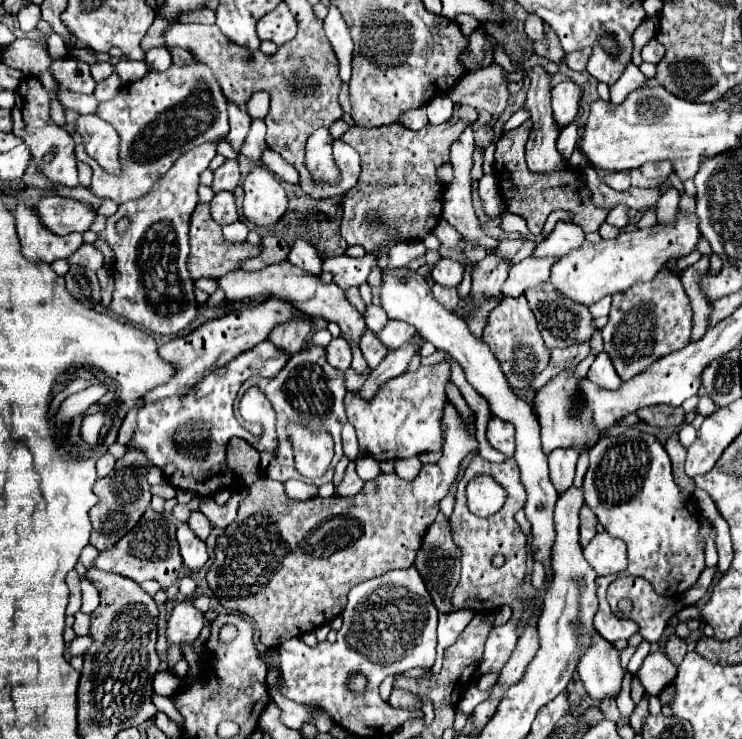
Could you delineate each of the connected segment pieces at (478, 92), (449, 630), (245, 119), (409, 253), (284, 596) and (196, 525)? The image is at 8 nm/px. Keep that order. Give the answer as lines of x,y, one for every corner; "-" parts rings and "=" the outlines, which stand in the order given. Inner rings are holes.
491,64
487,68
469,72
449,92
449,98
455,104
471,106
477,110
487,110
495,118
505,110
507,106
507,82
505,82
505,70
497,64
=
439,612
438,614
438,627
437,627
437,656
435,664
430,671
426,674
428,677
436,675
441,671
443,664
443,650
453,644
457,640
457,636
463,632
463,628
471,622
475,614
473,612
=
227,102
227,112
229,112
229,126
231,126
227,140
231,142
231,146
239,154
239,146
243,144
243,140
249,132
249,126
251,126
251,118
247,112
241,112
239,106
233,102
=
401,242
391,246
389,248
389,263
388,266
383,269
393,270
393,268
401,267
417,257
423,256
426,252
426,247
422,242
=
451,404
445,410
443,430
443,458
437,464
423,464
421,472
411,482
399,478
395,472
381,472
375,480
365,482
363,490
355,496
315,496
301,502
289,500
281,482
259,478
249,488
249,496
239,504
235,522
225,528
223,536
219,536
215,560
207,572
207,582
221,606
251,616
253,624
261,632
261,642
267,648
275,648
289,638
307,634
311,628
319,628
341,616
349,590
359,582
371,580
395,568
409,568
425,528
429,528
439,512
439,500
447,496
447,490
459,472
461,460
467,454
477,454
479,448
475,436
465,432
463,420
=
193,512
191,518
187,520
189,526
193,526
193,532
201,538
201,540
207,540
209,536
209,530
211,530
211,524
207,520
207,516
203,512

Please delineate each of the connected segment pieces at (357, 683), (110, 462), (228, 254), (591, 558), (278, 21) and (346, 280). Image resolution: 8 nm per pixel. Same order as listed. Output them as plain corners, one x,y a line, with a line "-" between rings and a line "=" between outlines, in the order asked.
353,674
353,676
349,678
349,682
347,682
347,688
349,688
349,692
353,692
353,694
363,694
365,688
367,688
367,678
365,678
363,674
=
107,452
107,454
103,454
103,456
97,460
97,474
103,478
103,476
107,476
107,474
113,470
113,466
115,466
115,458
=
199,202
193,216
191,216
191,240
189,240
189,246
191,246
191,254
189,254
189,260
187,260
187,268
189,272
197,278
221,278
233,270
239,270
241,264
249,258
255,258
261,254
261,246
259,244
249,244
249,242
241,242
241,244
229,244
223,240
221,236
221,226
211,218
211,206
209,204
203,204
=
607,532
597,534
585,548
583,554
591,568
599,576
617,574
627,568
627,550
619,538
609,536
=
279,4
273,12
269,12
257,22
259,40
271,40
277,46
293,40
295,32
297,32
297,22
289,12
287,4
=
367,252
363,258
349,258
349,256
335,256
329,262
323,262
323,268
329,268
333,274
333,282
341,290
349,290
367,282
371,268
377,264
377,256

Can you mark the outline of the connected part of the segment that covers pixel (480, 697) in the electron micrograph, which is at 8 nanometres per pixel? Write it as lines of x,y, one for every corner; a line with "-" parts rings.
469,688
467,692
465,692
465,696
463,696
463,700
459,702
459,708
465,712
465,714
469,714
471,716
471,712
473,712
473,708
479,704
479,702
483,702
487,696
491,694
491,690
479,690
479,688

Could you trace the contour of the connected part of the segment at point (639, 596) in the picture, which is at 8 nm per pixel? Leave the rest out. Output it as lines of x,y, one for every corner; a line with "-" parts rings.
617,578
607,590
607,600
613,614
625,618
618,610
619,600
629,598
633,602
633,612
627,616
639,626
639,634
647,642
657,642
663,636
667,620
683,606
679,600
657,596
651,584
643,578

